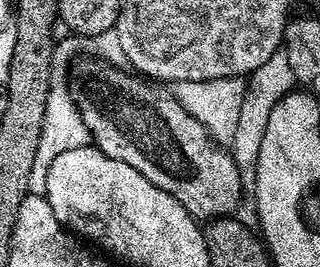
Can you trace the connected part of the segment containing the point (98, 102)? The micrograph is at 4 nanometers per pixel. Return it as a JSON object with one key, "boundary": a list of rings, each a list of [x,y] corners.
{"boundary":[[[85,58],[77,63],[74,61],[71,66],[72,102],[89,131],[92,145],[115,160],[123,160],[123,164],[131,164],[135,172],[143,172],[143,176],[147,176],[155,188],[175,196],[175,200],[187,208],[191,217],[212,220],[232,215],[243,199],[243,191],[239,170],[230,151],[218,146],[207,130],[176,102],[168,89],[120,65],[94,58]]]}

